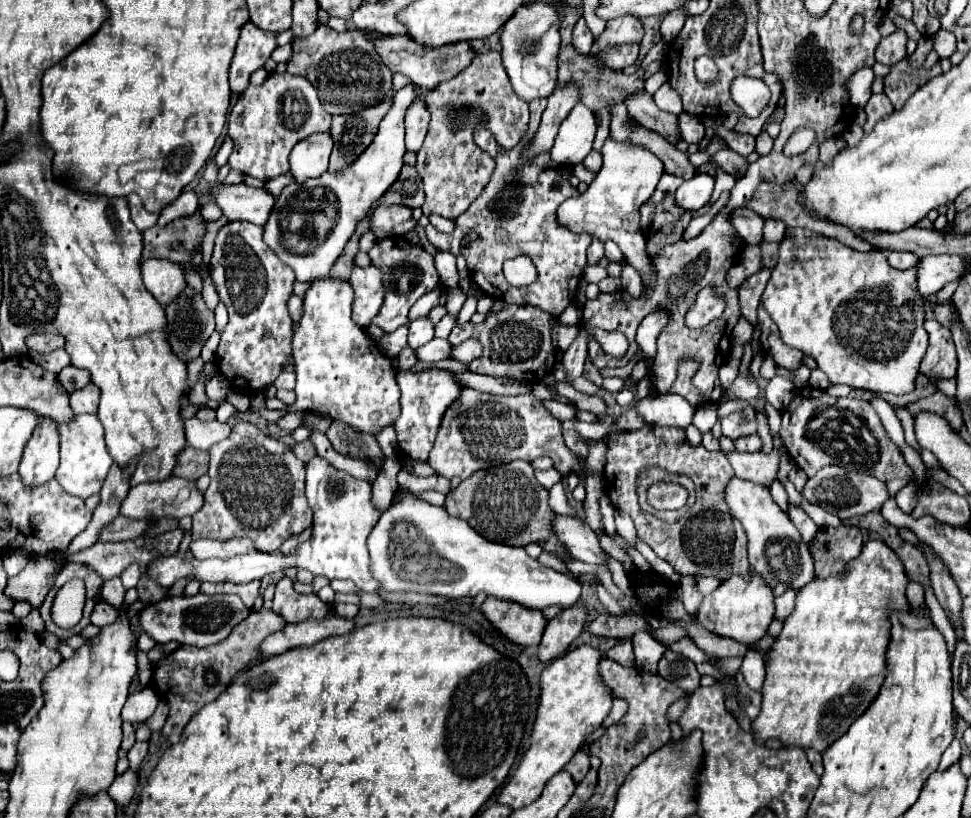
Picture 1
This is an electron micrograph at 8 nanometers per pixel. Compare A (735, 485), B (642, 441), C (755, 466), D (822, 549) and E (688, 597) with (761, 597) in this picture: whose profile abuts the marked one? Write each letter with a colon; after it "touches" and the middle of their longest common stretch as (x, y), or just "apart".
A: touches (765, 581)
B: touches (744, 576)
C: apart
D: apart
E: touches (699, 605)

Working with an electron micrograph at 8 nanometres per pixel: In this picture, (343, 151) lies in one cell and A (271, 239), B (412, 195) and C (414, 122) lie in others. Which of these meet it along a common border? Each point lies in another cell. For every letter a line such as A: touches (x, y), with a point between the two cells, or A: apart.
A: touches (370, 143)
B: apart
C: apart

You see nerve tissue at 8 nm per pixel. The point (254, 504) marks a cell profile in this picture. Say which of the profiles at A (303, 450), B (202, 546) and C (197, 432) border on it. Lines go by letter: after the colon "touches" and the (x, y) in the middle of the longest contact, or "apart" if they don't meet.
A: touches (295, 455)
B: touches (226, 539)
C: touches (221, 440)

